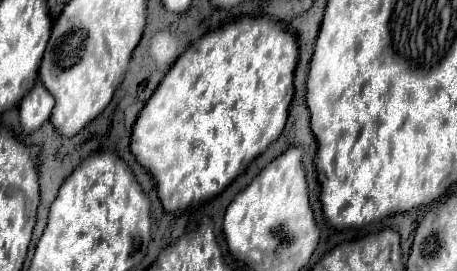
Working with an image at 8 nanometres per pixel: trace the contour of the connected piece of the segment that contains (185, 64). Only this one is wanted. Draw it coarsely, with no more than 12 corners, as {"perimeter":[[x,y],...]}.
{"perimeter":[[244,17],[194,41],[130,151],[162,207],[220,195],[274,143],[298,41]]}

